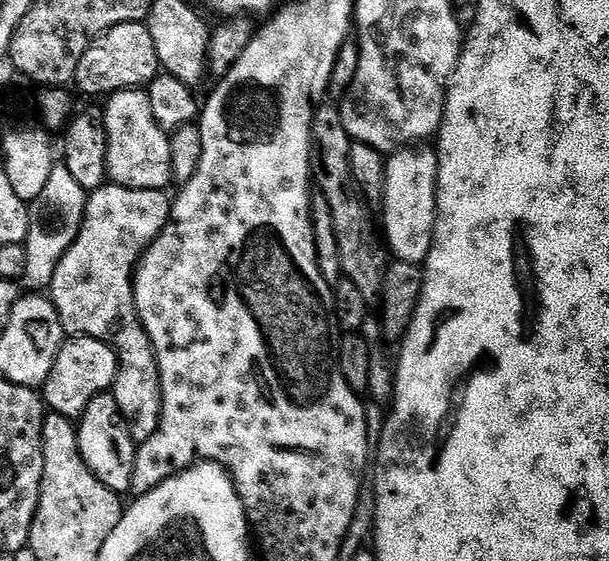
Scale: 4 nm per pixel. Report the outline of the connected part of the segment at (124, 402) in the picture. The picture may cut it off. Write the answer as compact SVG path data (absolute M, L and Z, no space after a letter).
M105 185L100 190L94 191L94 193L90 195L88 215L85 219L83 228L78 238L76 238L76 242L66 250L66 254L60 260L49 287L50 297L53 299L56 309L59 312L59 316L63 320L63 325L72 335L82 336L84 338L110 340L121 351L121 362L123 367L121 370L121 377L117 383L117 397L119 399L119 412L128 423L137 421L139 413L141 413L146 406L148 406L147 410L152 412L160 409L163 404L161 375L157 369L157 351L152 343L151 335L147 333L143 323L139 320L139 311L135 309L135 271L144 255L146 255L148 251L162 239L165 231L168 229L169 223L172 221L173 202L170 197L167 199L167 196L168 195L162 190L138 190L137 188L116 185Z

